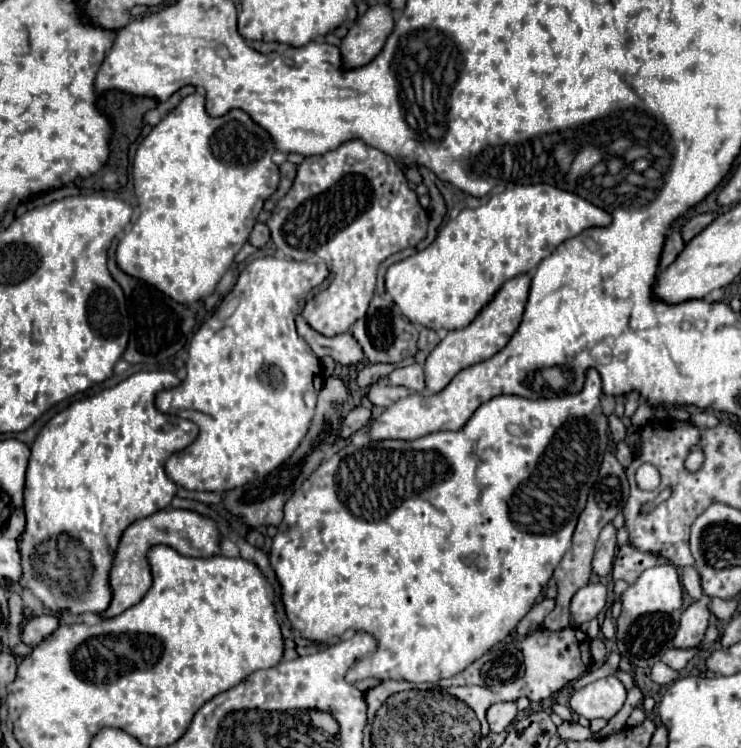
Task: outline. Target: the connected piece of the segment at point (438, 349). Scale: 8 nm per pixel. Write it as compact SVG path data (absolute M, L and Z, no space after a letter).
M529 274L507 280L507 284L503 284L503 288L495 294L491 304L487 304L487 308L483 308L483 312L467 328L451 330L435 346L435 350L427 356L427 362L425 362L425 376L427 376L425 384L427 384L427 390L431 394L441 392L457 372L495 356L509 342L509 338L515 334L515 330L521 324L521 316L523 316L527 298L529 298L529 288L531 288L531 276Z

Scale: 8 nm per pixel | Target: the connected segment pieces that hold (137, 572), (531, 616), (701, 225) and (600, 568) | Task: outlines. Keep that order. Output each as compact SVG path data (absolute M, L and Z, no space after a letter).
M167 508L161 512L155 512L147 518L141 518L133 522L121 536L119 550L115 554L115 566L111 570L111 588L113 588L113 600L111 606L103 612L103 616L117 616L137 604L147 590L151 588L153 574L151 566L147 560L147 552L155 544L167 544L175 550L183 550L183 556L193 556L193 558L211 558L221 554L221 540L223 534L217 526L215 520L205 518L193 510L177 510L177 508Z
M543 598L539 604L535 604L533 608L531 608L531 612L527 612L527 616L519 622L519 626L517 626L517 634L531 634L531 632L535 632L537 628L541 628L541 624L543 624L543 620L545 620L545 616L551 612L555 608L555 600L553 598Z
M705 212L705 214L699 214L699 216L693 216L691 220L685 222L683 226L683 240L689 242L691 238L695 238L699 232L703 232L719 214L717 212Z
M609 522L601 530L601 536L597 542L597 552L593 558L593 574L597 574L597 576L611 574L615 552L617 552L617 530L615 530L613 522Z

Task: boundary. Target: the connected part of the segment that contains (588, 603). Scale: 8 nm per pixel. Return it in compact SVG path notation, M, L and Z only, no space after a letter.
M589 582L587 586L583 586L571 600L571 614L575 618L575 622L583 624L593 620L607 602L607 588L601 582Z

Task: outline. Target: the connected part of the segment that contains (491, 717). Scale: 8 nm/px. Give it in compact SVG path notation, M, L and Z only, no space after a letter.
M497 702L489 706L487 722L489 722L491 732L503 732L513 722L515 716L517 716L515 702Z

